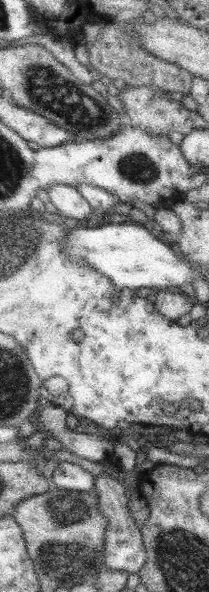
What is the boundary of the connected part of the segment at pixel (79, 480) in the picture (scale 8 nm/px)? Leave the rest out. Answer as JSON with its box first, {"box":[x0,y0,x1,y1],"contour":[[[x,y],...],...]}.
{"box":[49,461,94,492],"contour":[[[68,461],[56,464],[49,481],[51,487],[81,492],[93,490],[94,485],[94,477],[89,472]]]}

